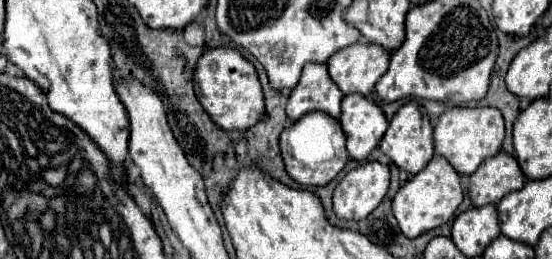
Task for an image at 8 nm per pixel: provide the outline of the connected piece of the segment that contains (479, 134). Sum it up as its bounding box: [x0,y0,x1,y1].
[433,107,505,175]

